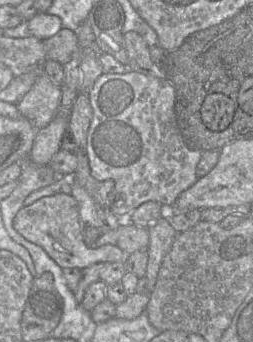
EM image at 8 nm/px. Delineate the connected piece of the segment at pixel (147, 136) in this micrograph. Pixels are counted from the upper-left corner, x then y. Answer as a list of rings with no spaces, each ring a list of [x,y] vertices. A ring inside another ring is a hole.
[[[127,70],[124,73],[102,73],[87,95],[93,115],[88,129],[86,151],[93,178],[114,182],[114,188],[112,186],[108,191],[109,210],[125,219],[141,204],[155,201],[170,211],[179,195],[197,181],[196,167],[202,154],[184,142],[178,128],[173,85],[167,78],[160,79]]]

